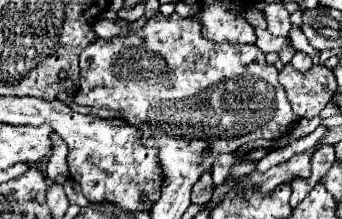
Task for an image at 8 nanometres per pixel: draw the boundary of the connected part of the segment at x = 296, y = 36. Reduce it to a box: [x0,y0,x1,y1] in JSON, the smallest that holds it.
[289,26,318,57]

